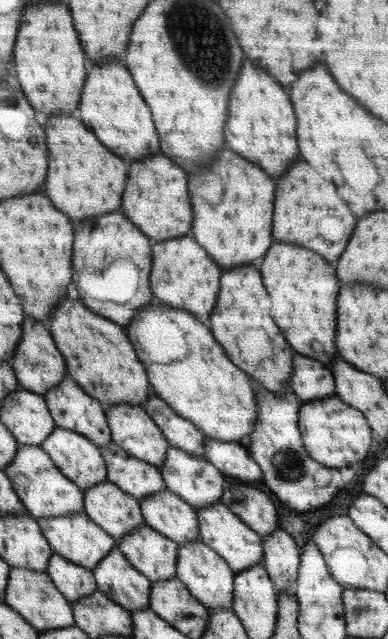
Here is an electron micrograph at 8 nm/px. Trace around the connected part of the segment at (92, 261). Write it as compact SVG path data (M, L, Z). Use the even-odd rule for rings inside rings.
M120 211L109 212L101 216L86 218L77 221L75 224L75 234L73 234L73 258L71 258L72 282L77 282L79 274L103 272L115 260L123 259L131 262L139 268L139 288L135 291L135 298L131 300L131 314L133 310L139 311L141 308L155 302L149 288L149 274L151 271L151 248L152 242L134 225L129 219L123 218Z

